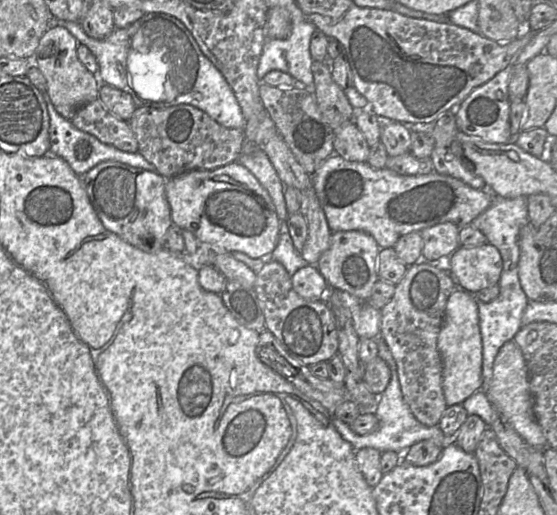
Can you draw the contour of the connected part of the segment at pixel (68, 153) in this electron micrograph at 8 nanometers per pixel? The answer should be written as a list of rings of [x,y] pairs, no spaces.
[[[41,92],[47,105],[50,119],[49,139],[50,149],[48,154],[58,156],[64,159],[77,176],[83,176],[90,169],[104,161],[118,161],[133,167],[142,168],[156,172],[154,165],[149,163],[139,152],[126,152],[119,150],[111,145],[107,145],[99,141],[96,137],[83,132],[73,126],[70,120],[61,116],[55,109],[48,95],[48,92]]]

